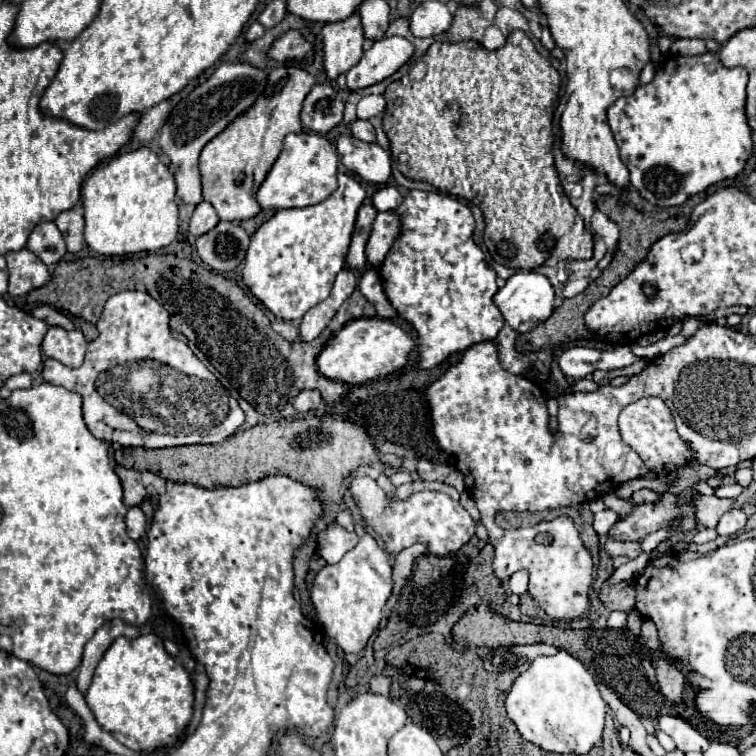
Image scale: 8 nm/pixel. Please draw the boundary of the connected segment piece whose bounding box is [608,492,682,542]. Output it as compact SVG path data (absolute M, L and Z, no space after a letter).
M660 492L658 502L632 504L632 512L626 518L616 520L608 536L618 542L642 542L648 534L666 528L680 518L680 496L672 492Z

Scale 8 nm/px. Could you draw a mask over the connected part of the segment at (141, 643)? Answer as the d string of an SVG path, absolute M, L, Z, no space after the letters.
M140 634L134 640L116 638L112 642L96 668L94 680L86 692L86 702L96 722L118 742L132 750L154 752L172 748L188 728L194 714L194 684L190 672L166 652L162 638L158 638L156 634Z

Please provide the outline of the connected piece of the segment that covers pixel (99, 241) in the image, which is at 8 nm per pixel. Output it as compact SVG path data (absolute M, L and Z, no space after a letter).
M138 148L122 152L108 160L108 164L98 166L82 186L82 206L84 206L84 238L86 244L106 256L124 256L134 252L156 252L168 246L178 234L178 204L176 204L176 184L174 176L164 166L150 148Z

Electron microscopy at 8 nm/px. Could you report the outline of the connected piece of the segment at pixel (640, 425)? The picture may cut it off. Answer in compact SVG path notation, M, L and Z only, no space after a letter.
M640 398L640 400L628 404L620 412L618 426L620 426L622 440L638 452L638 456L646 462L648 470L656 478L664 478L668 474L666 466L674 466L676 470L682 470L682 468L690 466L690 462L694 458L694 452L688 446L688 442L684 442L680 438L680 434L676 432L672 412L668 410L664 400L660 400L660 398Z

